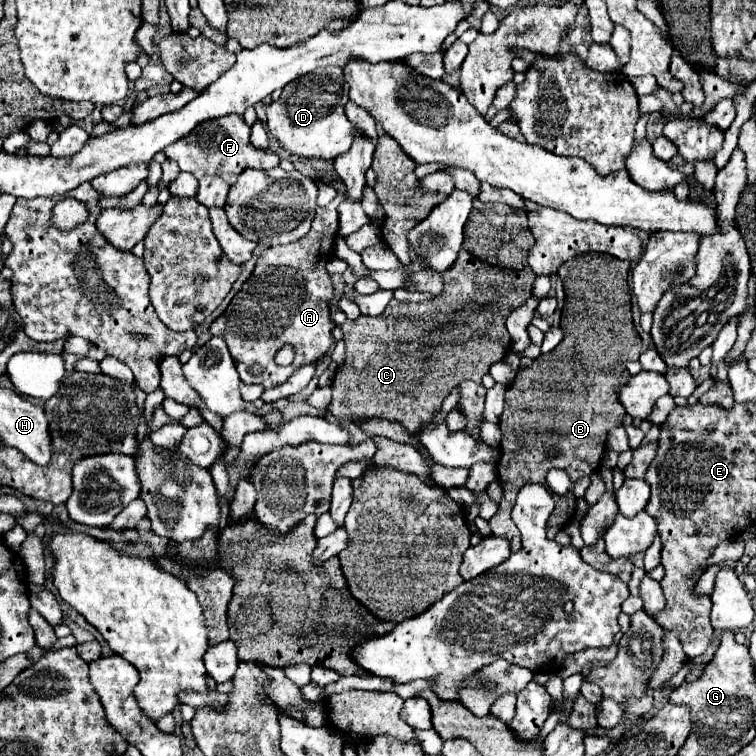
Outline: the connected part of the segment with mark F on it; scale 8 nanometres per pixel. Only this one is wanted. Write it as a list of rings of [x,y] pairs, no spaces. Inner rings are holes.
[[[236,115],[220,117],[216,121],[204,121],[204,125],[198,125],[188,137],[184,137],[184,141],[176,141],[168,145],[164,151],[168,159],[174,159],[178,163],[180,171],[188,171],[196,179],[202,179],[206,175],[218,175],[228,185],[232,185],[238,179],[238,175],[248,167],[270,169],[280,163],[280,157],[274,151],[256,149],[250,143],[250,127],[242,117]]]

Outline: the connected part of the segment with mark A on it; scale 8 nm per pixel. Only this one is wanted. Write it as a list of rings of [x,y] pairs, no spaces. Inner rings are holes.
[[[336,193],[336,197],[326,205],[316,209],[316,217],[310,233],[306,233],[300,241],[280,247],[268,247],[260,253],[252,275],[246,279],[242,289],[234,295],[226,311],[210,325],[212,335],[220,335],[230,355],[236,363],[240,379],[244,383],[260,383],[264,389],[270,389],[278,383],[284,383],[296,367],[278,367],[274,363],[274,353],[284,345],[292,343],[298,351],[298,369],[302,365],[310,365],[320,359],[330,347],[330,301],[334,297],[334,287],[330,273],[326,271],[326,263],[334,257],[334,241],[326,243],[326,253],[322,249],[324,235],[336,239],[338,229],[338,205],[340,201],[348,201],[348,193]],[[252,281],[286,281],[286,291],[266,291],[256,289]],[[248,365],[262,365],[260,375],[250,375]]]

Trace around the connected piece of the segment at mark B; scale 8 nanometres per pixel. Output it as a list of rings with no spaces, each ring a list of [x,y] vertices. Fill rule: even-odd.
[[[584,253],[566,261],[558,275],[564,281],[566,289],[566,303],[562,309],[560,329],[564,339],[560,345],[550,351],[542,353],[530,367],[520,369],[512,385],[508,387],[508,399],[504,403],[504,411],[500,417],[502,429],[502,443],[500,443],[500,459],[496,463],[498,469],[498,483],[502,485],[502,501],[498,513],[488,521],[492,535],[504,537],[510,541],[512,551],[520,549],[520,531],[510,519],[512,505],[516,501],[518,491],[528,483],[546,485],[546,473],[554,467],[560,467],[568,473],[570,481],[578,481],[584,475],[594,473],[600,467],[602,453],[606,451],[606,435],[610,427],[616,427],[626,417],[624,407],[618,401],[616,387],[620,387],[620,377],[626,371],[628,361],[638,361],[642,355],[642,339],[634,329],[632,321],[632,297],[628,287],[628,271],[630,263],[620,261],[612,255],[604,253]],[[556,451],[558,455],[550,457],[548,453]]]

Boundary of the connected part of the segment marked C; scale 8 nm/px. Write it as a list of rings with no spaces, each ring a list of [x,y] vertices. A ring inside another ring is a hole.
[[[462,249],[458,253],[456,265],[440,275],[444,281],[448,281],[448,289],[442,289],[442,293],[434,299],[426,299],[420,303],[392,299],[386,311],[378,317],[360,315],[354,321],[346,319],[346,323],[342,323],[346,359],[334,377],[332,401],[328,405],[328,413],[332,413],[338,421],[356,423],[374,417],[392,417],[392,421],[402,423],[410,435],[416,435],[416,429],[420,429],[420,421],[432,419],[432,413],[440,409],[452,387],[456,387],[464,379],[480,383],[480,379],[488,373],[488,367],[508,355],[512,339],[504,323],[506,317],[514,309],[522,307],[524,301],[530,297],[536,279],[532,269],[500,269],[472,257],[468,251]],[[462,299],[470,299],[470,315],[464,311],[458,313]]]

